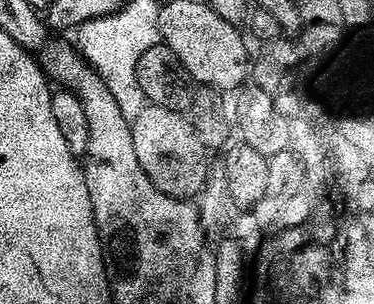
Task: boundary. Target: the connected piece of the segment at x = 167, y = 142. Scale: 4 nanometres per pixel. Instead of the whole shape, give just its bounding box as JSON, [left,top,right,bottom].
[131,105,210,200]

